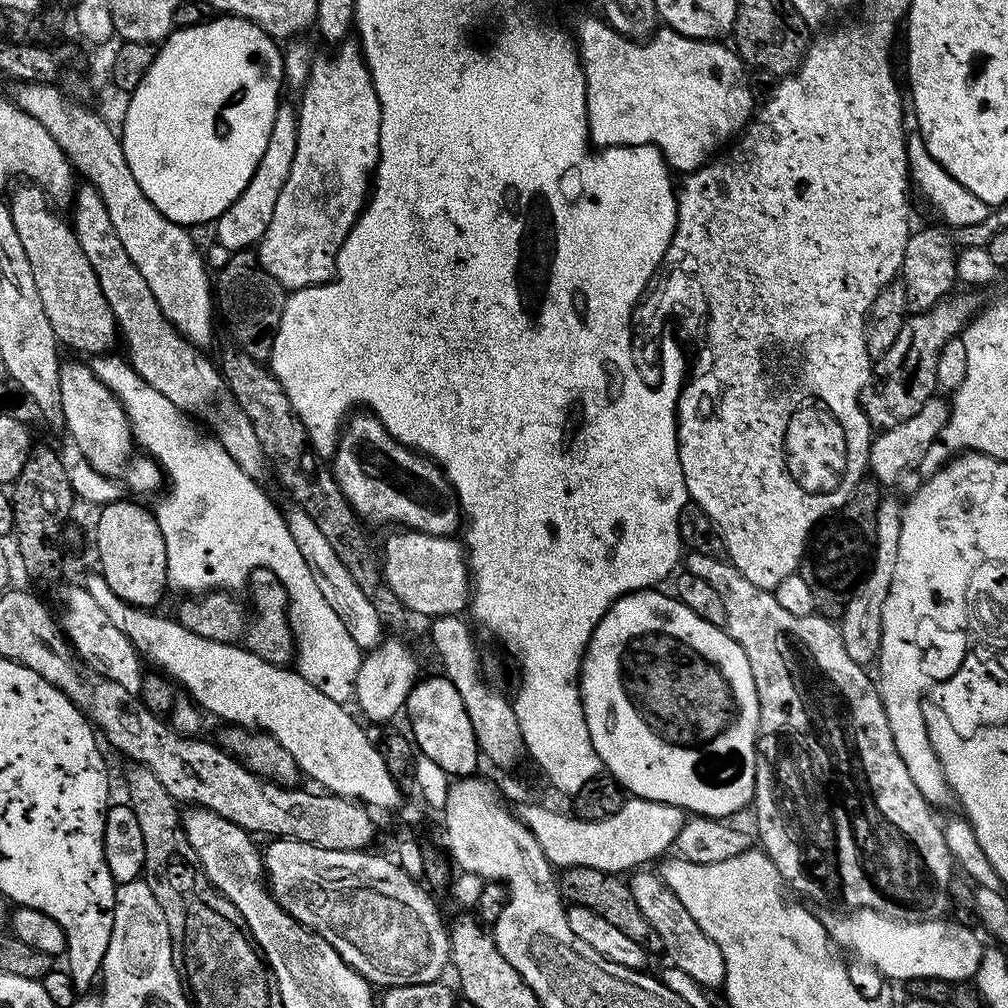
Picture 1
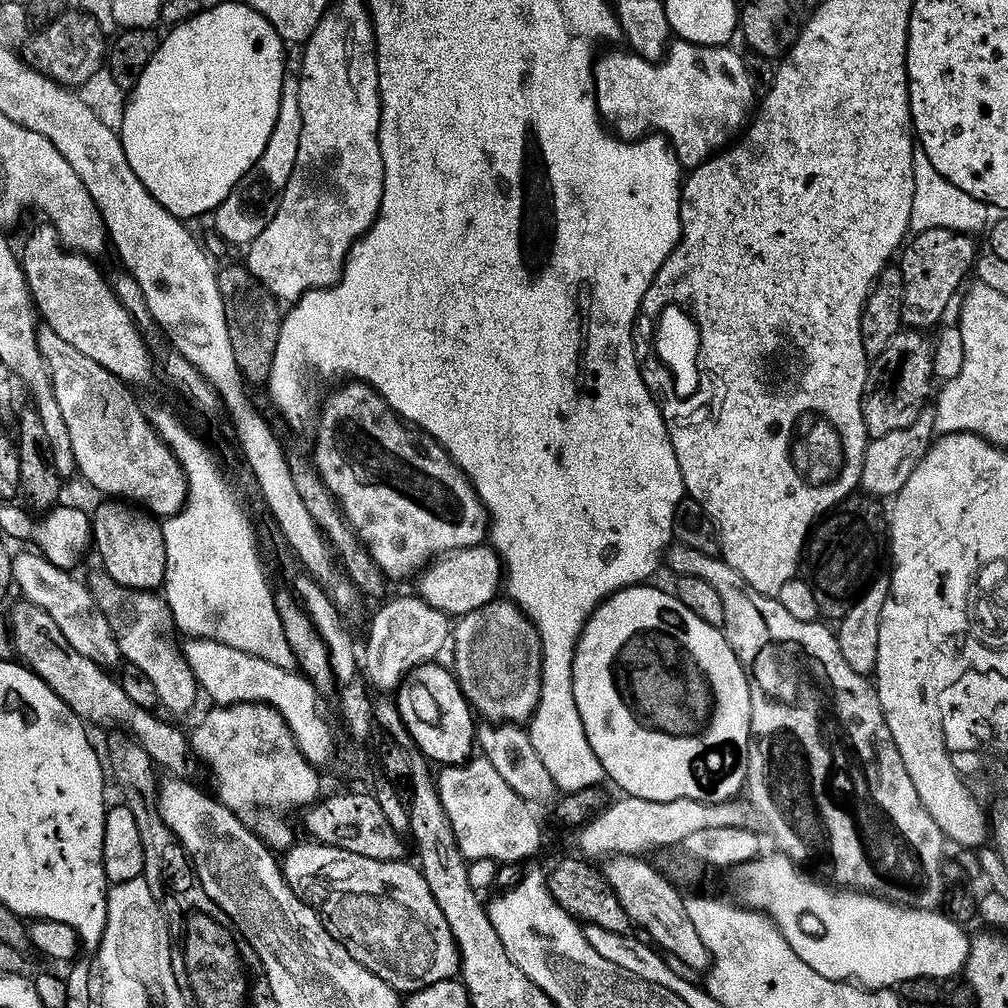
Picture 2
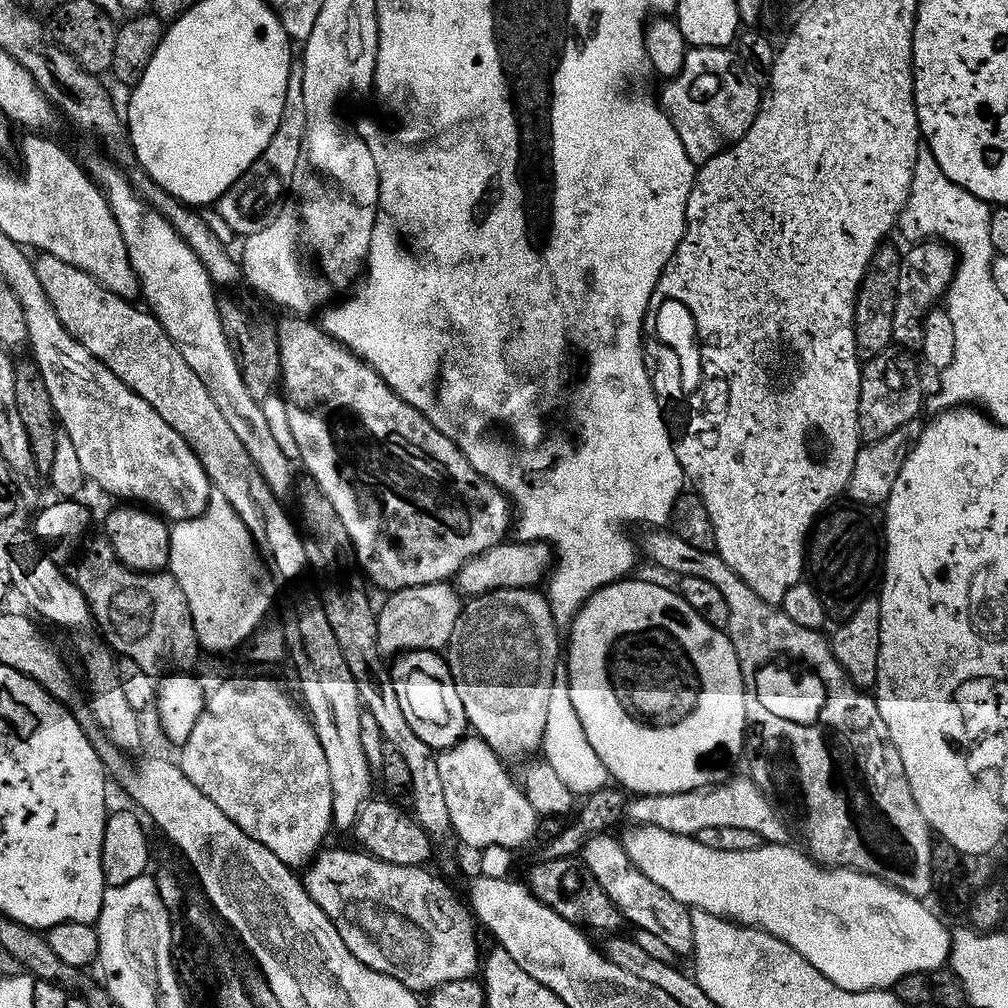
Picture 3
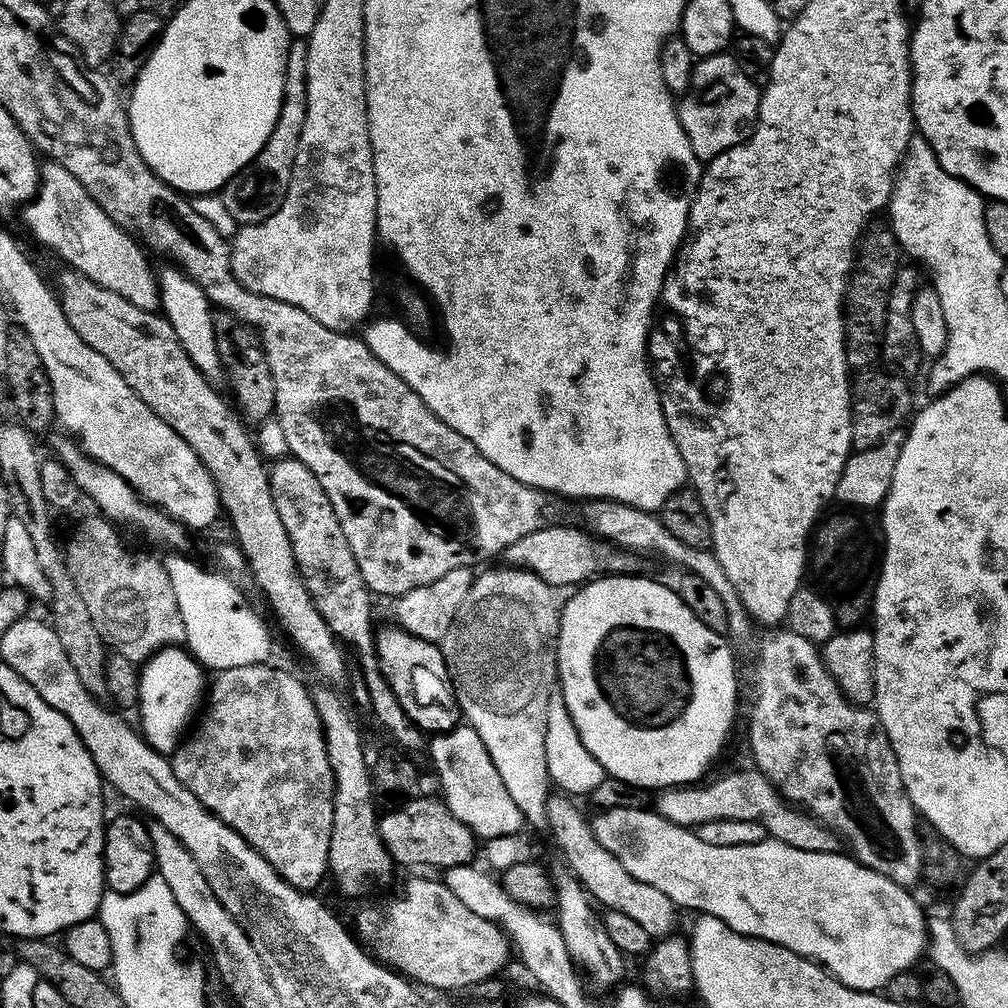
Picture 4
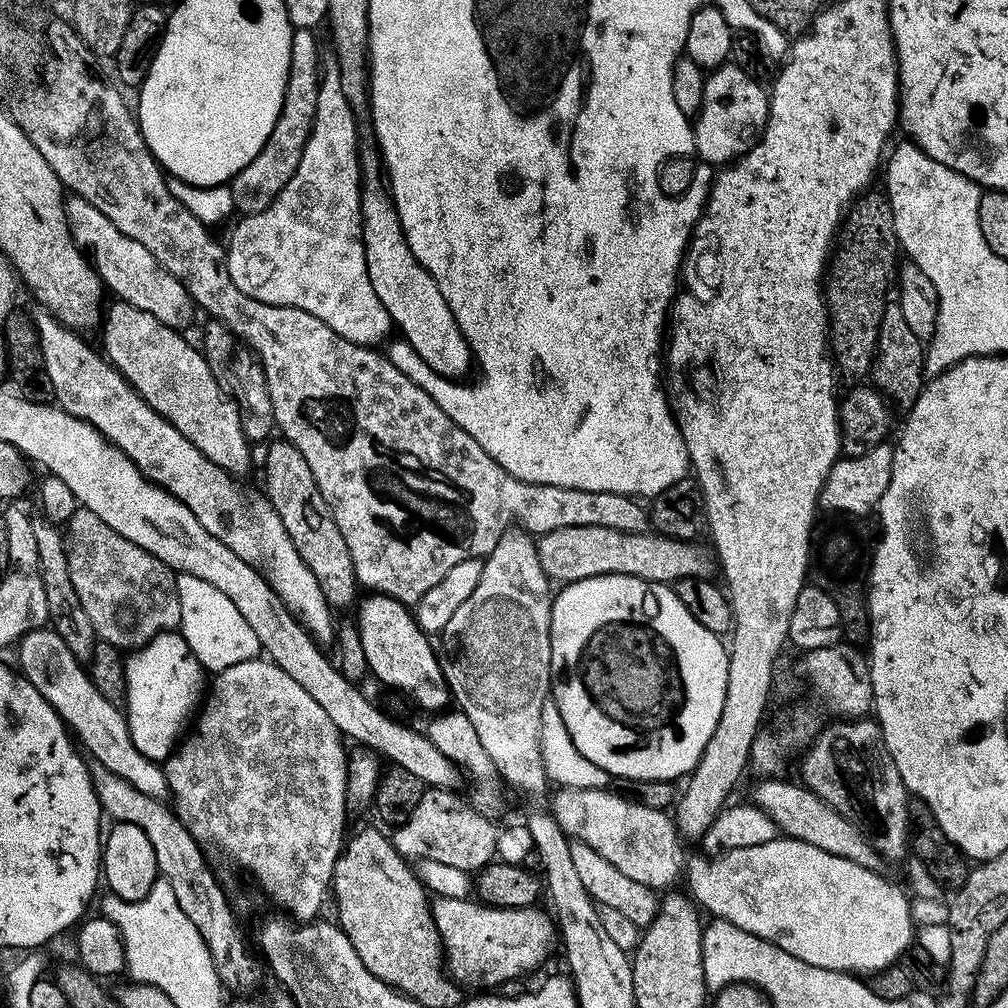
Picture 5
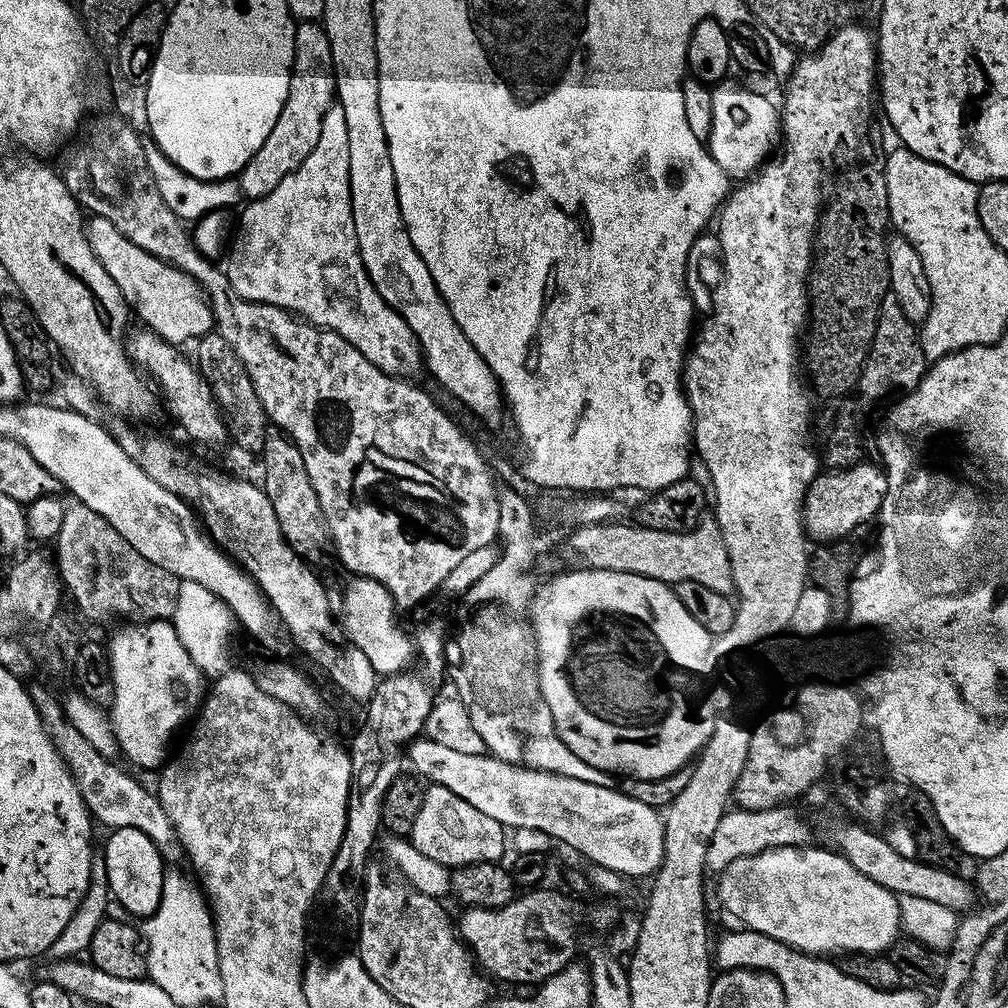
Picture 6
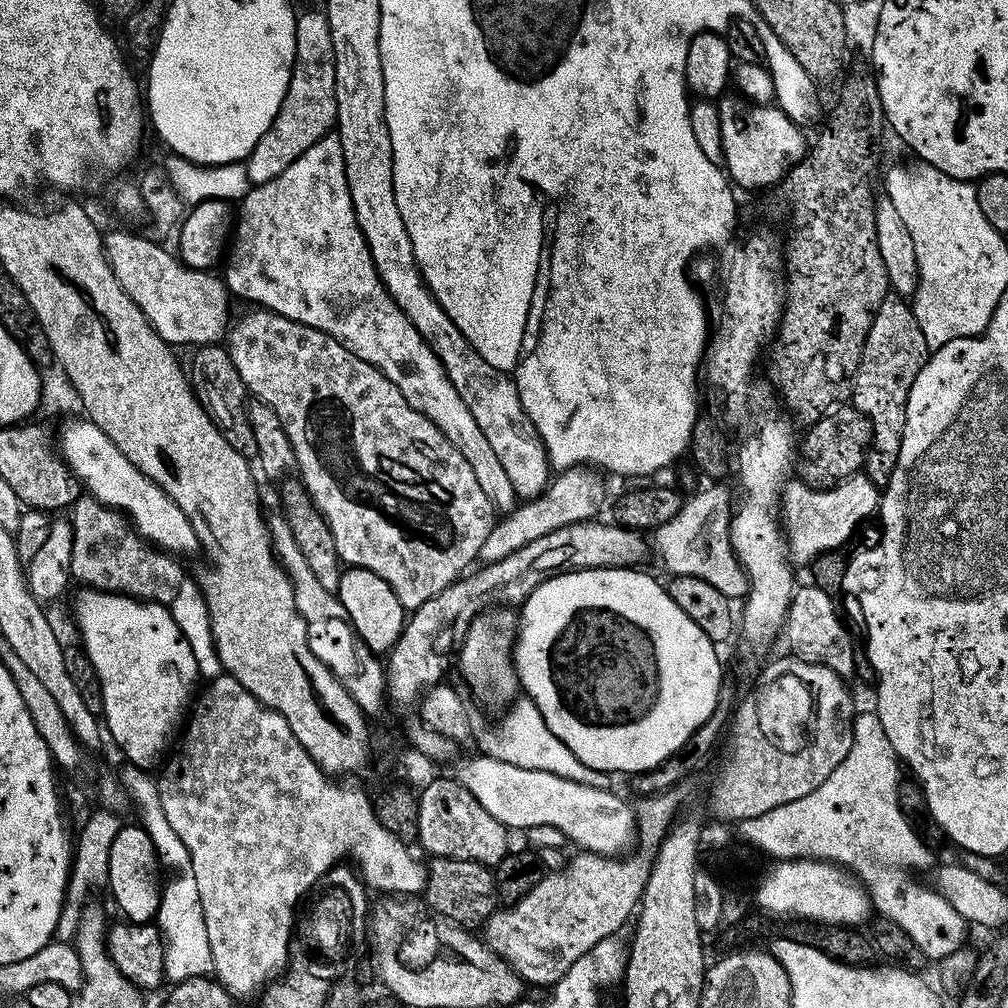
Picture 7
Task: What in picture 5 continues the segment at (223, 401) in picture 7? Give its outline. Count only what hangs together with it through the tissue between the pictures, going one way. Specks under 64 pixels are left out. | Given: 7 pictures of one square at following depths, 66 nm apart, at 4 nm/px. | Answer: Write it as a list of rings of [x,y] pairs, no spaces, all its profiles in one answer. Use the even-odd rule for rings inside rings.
[[[209,319],[207,323],[204,328],[202,351],[210,366],[210,374],[214,374],[214,382],[218,382],[218,386],[222,386],[224,393],[238,406],[244,437],[250,442],[264,439],[267,441],[276,428],[276,419],[274,406],[270,406],[266,374],[256,353],[243,340],[239,340],[221,320]]]

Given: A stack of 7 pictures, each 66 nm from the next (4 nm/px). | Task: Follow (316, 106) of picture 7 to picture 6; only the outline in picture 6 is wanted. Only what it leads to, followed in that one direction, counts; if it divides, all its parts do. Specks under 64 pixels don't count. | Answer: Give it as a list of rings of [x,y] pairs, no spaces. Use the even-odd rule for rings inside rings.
[[[314,20],[299,21],[294,34],[290,90],[286,90],[282,114],[278,114],[278,122],[274,122],[270,134],[266,134],[266,142],[258,146],[254,158],[250,158],[250,162],[246,162],[244,169],[238,173],[241,193],[248,200],[257,200],[270,194],[270,190],[274,190],[274,186],[278,186],[286,174],[298,170],[298,166],[306,162],[306,154],[314,150],[318,134],[322,134],[322,118],[335,99],[336,75],[324,25]]]

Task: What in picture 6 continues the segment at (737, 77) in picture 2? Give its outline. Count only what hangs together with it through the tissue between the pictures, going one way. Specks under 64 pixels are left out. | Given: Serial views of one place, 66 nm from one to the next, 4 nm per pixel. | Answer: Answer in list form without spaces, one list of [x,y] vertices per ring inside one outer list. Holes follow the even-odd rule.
[[[721,82],[712,88],[710,102],[710,134],[706,141],[708,153],[722,166],[733,181],[751,177],[773,155],[776,140],[781,139],[780,113],[760,92]]]

